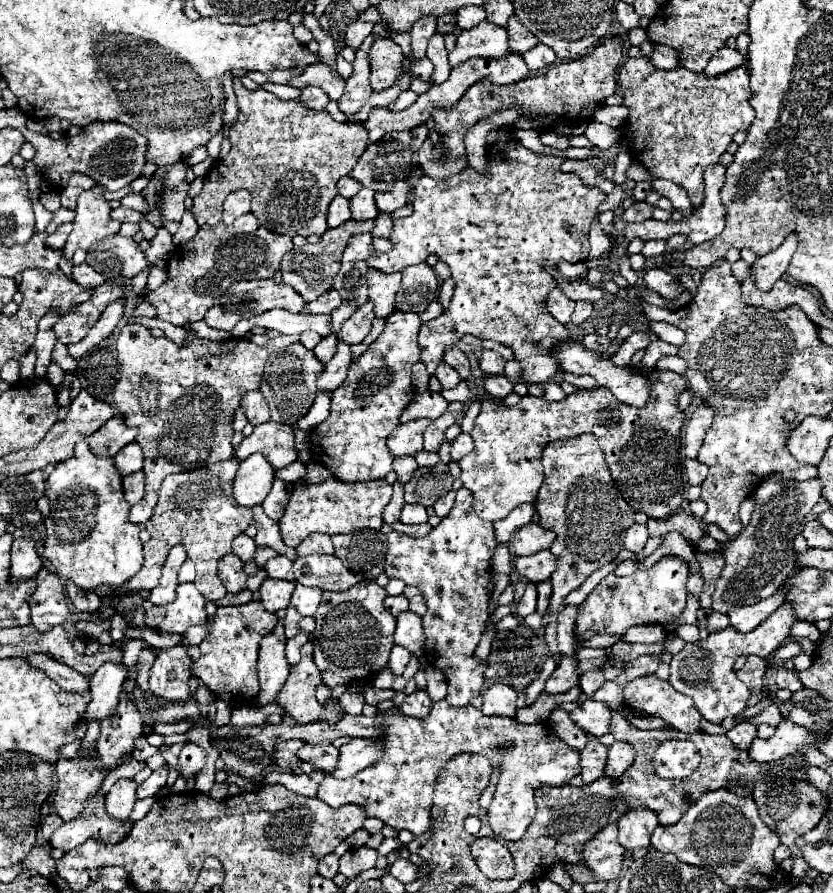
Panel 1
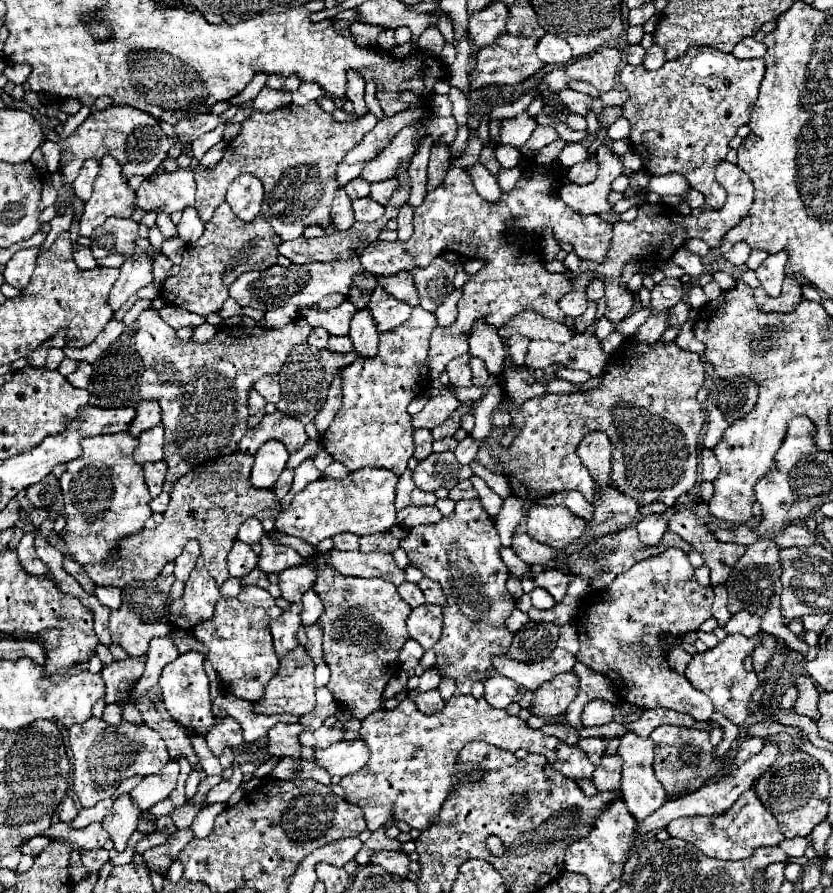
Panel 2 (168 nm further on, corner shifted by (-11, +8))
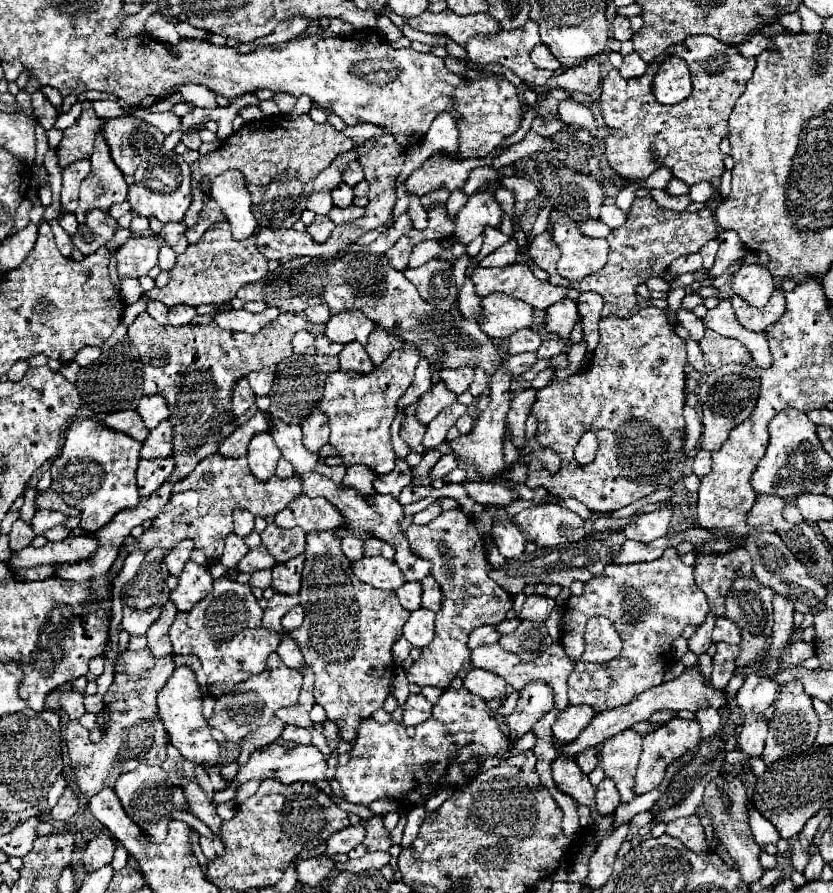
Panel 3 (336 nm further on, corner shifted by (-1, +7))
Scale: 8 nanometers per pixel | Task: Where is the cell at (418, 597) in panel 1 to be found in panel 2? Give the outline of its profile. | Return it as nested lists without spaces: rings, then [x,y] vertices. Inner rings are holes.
[[[422,578],[422,580],[418,582],[418,586],[420,586],[420,590],[424,592],[426,602],[434,602],[434,604],[440,604],[440,606],[446,604],[446,596],[444,596],[444,592],[442,592],[442,588],[440,588],[438,582],[434,582],[434,580],[430,580],[430,578]]]

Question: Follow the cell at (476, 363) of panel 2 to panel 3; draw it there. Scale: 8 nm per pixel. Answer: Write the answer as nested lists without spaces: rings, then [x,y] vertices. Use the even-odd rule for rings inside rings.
[[[476,369],[474,371],[474,381],[472,381],[472,385],[470,385],[468,391],[474,397],[482,397],[484,393],[488,393],[488,381],[490,381],[490,377],[482,369]]]

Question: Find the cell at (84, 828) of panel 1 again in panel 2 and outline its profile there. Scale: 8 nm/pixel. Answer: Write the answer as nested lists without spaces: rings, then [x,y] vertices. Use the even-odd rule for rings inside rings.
[[[56,822],[42,834],[50,836],[50,838],[62,838],[64,842],[72,844],[74,848],[86,848],[86,850],[102,848],[104,842],[108,840],[106,830],[102,828],[100,822],[92,822],[86,828],[72,828],[66,822]]]

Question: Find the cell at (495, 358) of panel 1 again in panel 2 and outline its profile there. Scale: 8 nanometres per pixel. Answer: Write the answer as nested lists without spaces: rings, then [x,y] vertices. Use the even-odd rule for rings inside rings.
[[[510,336],[504,344],[506,344],[506,350],[508,350],[510,360],[512,360],[516,366],[522,366],[522,364],[524,364],[524,358],[526,358],[526,352],[528,352],[530,340],[524,338],[524,336]]]

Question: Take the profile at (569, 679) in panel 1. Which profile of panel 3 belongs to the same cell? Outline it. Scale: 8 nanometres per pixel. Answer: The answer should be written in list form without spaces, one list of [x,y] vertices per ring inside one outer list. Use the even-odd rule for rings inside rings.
[[[536,681],[532,685],[526,685],[520,691],[518,703],[512,711],[512,715],[506,717],[506,727],[508,727],[508,739],[520,739],[524,733],[532,729],[532,725],[552,711],[552,689],[544,685],[542,681]]]

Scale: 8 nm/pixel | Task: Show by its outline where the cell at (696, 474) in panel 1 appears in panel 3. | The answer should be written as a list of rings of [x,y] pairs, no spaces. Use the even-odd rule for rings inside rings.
[[[698,451],[696,457],[694,457],[694,463],[692,463],[692,471],[698,475],[698,477],[704,477],[712,467],[712,459],[710,459],[710,453],[708,451]]]

